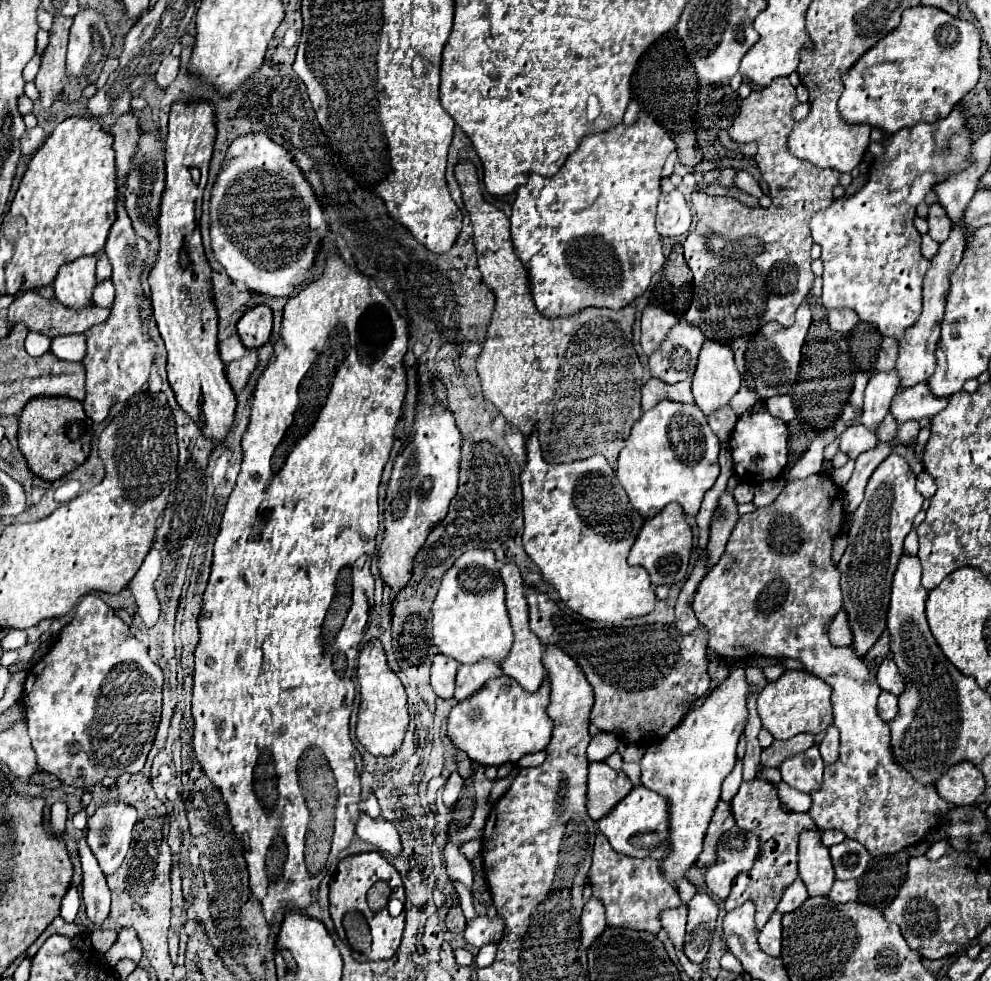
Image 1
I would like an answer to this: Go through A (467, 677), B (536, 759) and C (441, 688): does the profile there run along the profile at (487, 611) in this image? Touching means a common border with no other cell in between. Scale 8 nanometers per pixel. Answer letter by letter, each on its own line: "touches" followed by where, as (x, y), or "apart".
A: touches (480, 661)
B: apart
C: touches (450, 657)

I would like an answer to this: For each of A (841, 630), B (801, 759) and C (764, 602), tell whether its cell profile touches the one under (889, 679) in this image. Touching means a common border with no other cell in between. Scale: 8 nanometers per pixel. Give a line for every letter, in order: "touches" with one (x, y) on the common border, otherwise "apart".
A: apart
B: apart
C: touches (878, 683)

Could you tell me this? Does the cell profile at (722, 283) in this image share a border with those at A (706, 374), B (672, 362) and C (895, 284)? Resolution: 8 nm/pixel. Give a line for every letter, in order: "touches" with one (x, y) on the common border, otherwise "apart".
A: touches (731, 349)
B: touches (695, 325)
C: touches (811, 218)

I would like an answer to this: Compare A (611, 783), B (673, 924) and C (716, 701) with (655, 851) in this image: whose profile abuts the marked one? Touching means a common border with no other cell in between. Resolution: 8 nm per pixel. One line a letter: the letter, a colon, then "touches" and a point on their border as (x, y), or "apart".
A: touches (615, 806)
B: apart
C: touches (668, 815)

